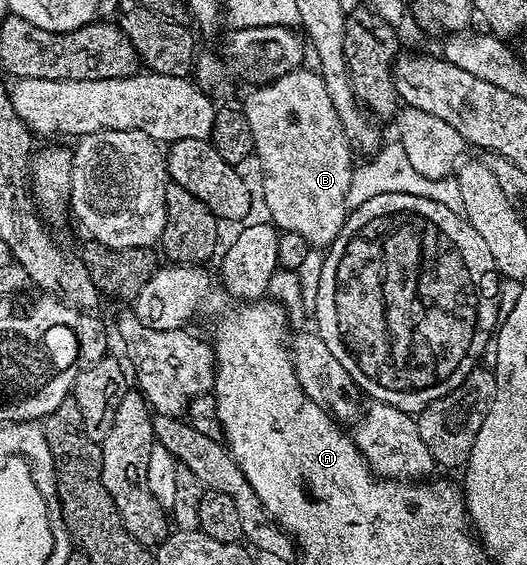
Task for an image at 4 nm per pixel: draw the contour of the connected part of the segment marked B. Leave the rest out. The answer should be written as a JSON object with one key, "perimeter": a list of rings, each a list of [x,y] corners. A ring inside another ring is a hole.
{"perimeter":[[[299,68],[275,78],[273,82],[259,85],[246,98],[244,109],[248,124],[252,124],[256,159],[262,165],[262,198],[266,201],[269,221],[279,231],[302,236],[311,247],[326,248],[336,240],[346,222],[349,181],[356,167],[350,159],[352,147],[344,136],[340,116],[328,96],[321,73],[314,74],[307,68]]]}

